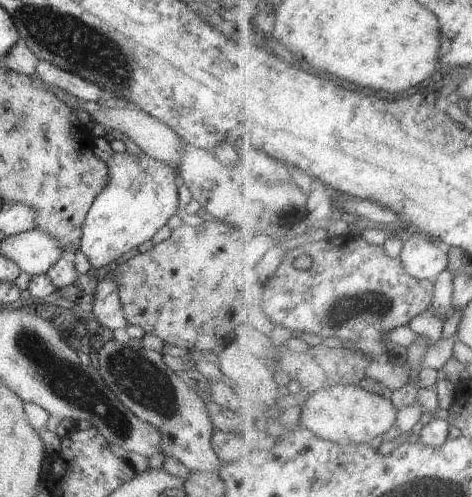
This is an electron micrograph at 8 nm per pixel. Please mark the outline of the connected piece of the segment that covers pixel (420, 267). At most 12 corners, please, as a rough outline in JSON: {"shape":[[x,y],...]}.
{"shape":[[405,237],[400,257],[411,275],[434,282],[451,256],[430,238]]}

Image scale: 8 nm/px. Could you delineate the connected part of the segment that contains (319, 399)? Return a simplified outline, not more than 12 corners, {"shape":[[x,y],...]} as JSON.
{"shape":[[344,383],[307,395],[302,425],[341,445],[397,424],[383,394]]}

